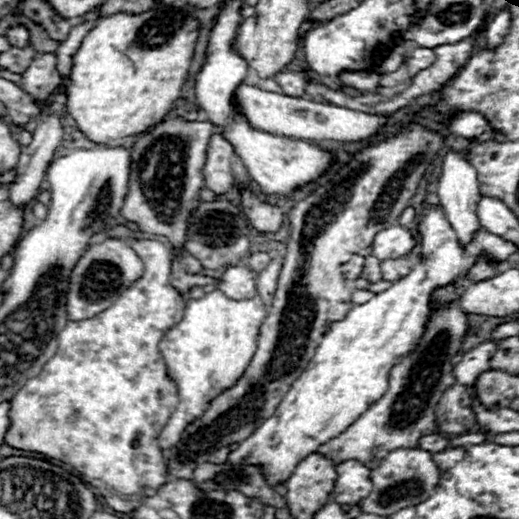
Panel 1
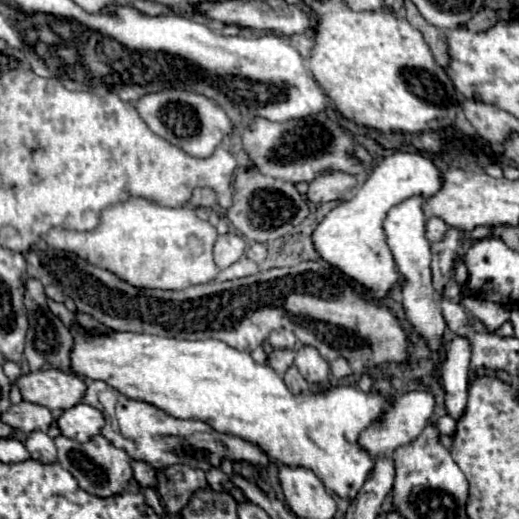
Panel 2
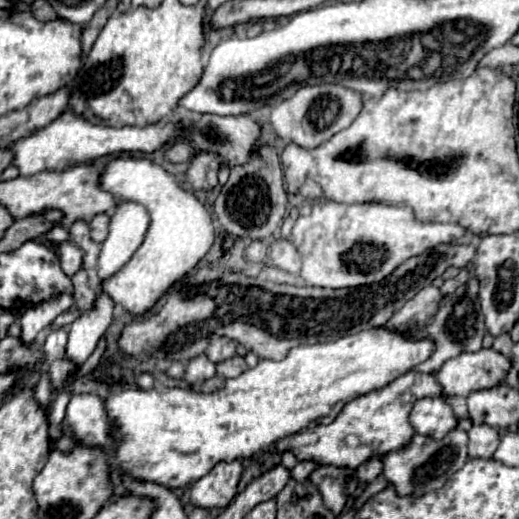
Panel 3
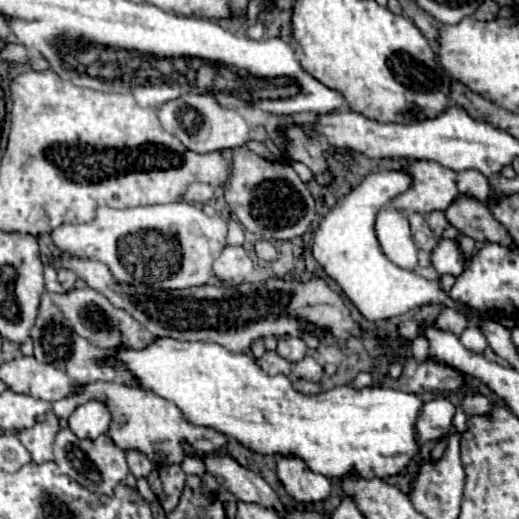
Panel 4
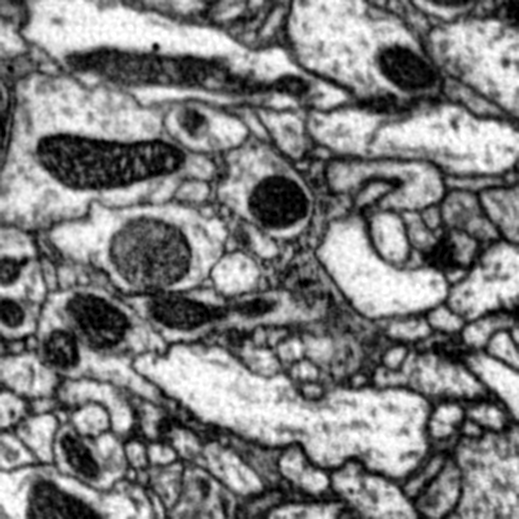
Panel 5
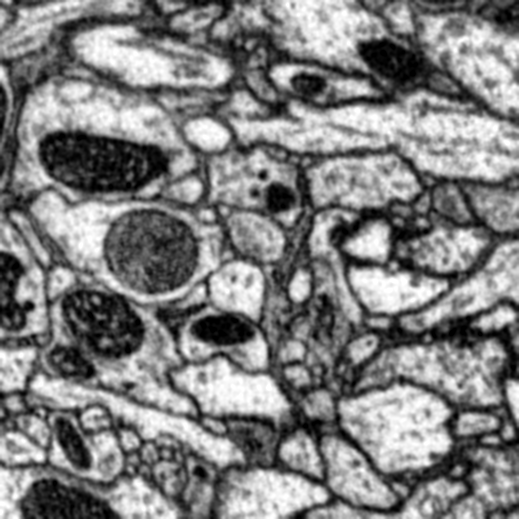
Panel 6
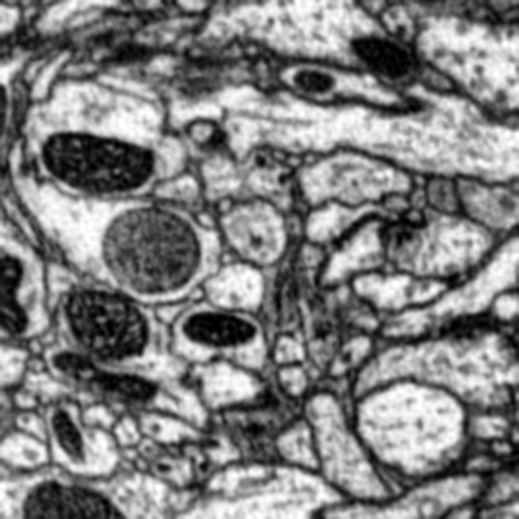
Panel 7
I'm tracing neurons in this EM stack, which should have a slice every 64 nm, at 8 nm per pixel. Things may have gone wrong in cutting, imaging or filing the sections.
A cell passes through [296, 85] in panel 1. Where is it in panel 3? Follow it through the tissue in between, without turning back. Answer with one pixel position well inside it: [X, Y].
[99, 225]

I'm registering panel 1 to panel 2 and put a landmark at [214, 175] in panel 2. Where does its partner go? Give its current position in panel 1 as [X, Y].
[163, 267]

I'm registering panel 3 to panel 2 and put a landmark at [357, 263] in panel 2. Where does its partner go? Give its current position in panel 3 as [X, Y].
[162, 266]

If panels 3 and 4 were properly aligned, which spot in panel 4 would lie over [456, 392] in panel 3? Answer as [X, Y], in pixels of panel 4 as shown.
[61, 400]

